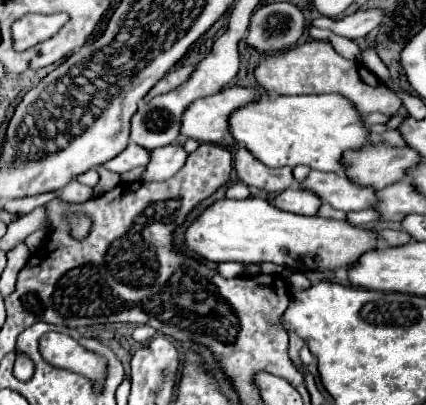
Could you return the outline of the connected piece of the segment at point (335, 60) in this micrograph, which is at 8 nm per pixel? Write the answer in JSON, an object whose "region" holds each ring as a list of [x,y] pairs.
{"region":[[[310,41],[304,45],[298,45],[296,51],[286,51],[286,55],[270,55],[270,59],[262,59],[260,65],[254,71],[256,81],[270,93],[280,95],[322,95],[322,93],[338,93],[344,99],[348,99],[360,113],[384,113],[388,117],[396,115],[400,109],[400,99],[380,81],[376,79],[364,65],[352,63],[336,53],[334,47],[328,41]]]}

